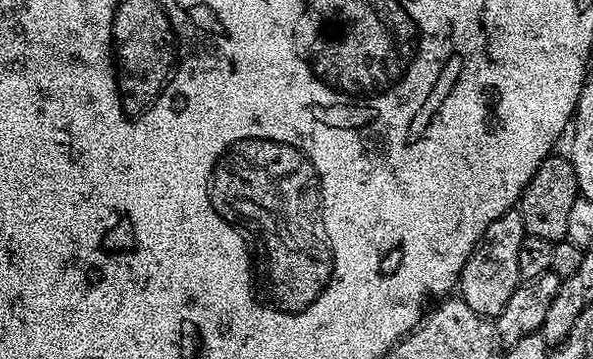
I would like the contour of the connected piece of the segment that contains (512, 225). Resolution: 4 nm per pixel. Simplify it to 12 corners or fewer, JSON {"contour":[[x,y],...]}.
{"contour":[[518,209],[485,228],[457,294],[498,318],[521,279]]}

